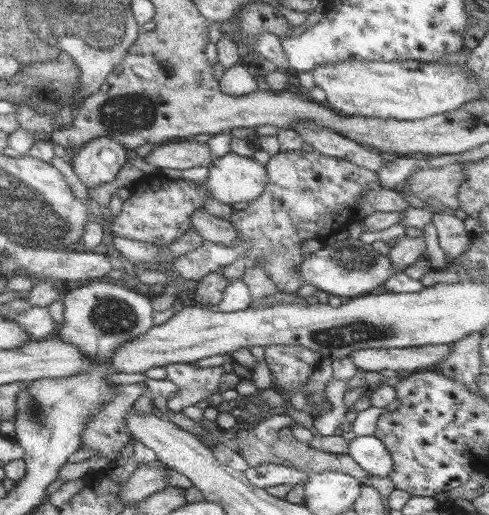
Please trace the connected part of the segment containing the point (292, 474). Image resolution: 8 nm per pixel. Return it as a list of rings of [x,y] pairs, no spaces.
[[[261,464],[244,471],[248,479],[257,487],[267,489],[272,486],[301,484],[306,482],[308,474],[297,467],[275,464]]]

